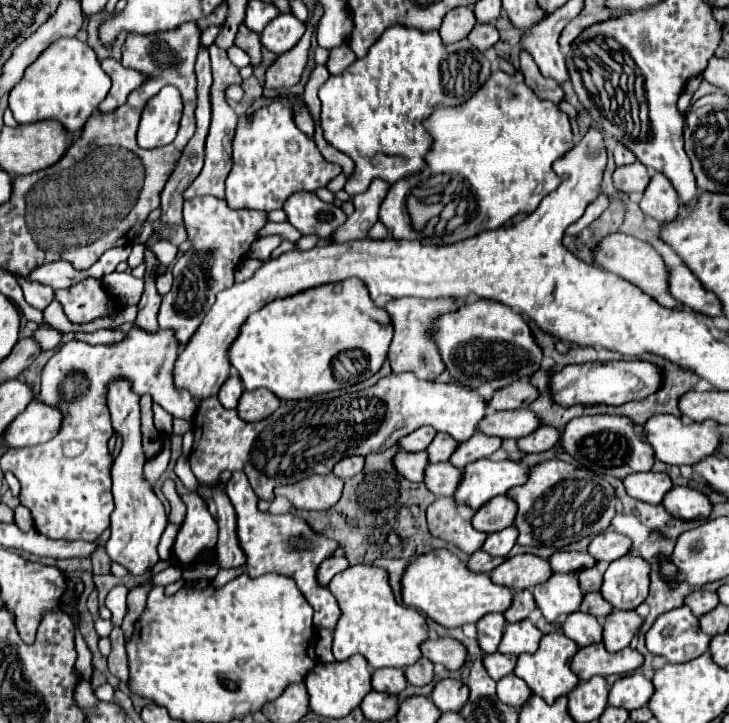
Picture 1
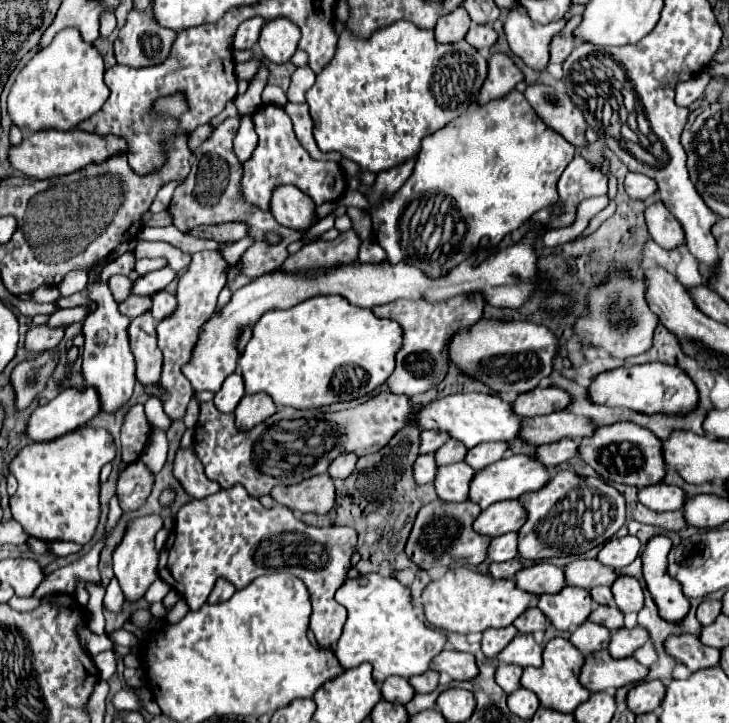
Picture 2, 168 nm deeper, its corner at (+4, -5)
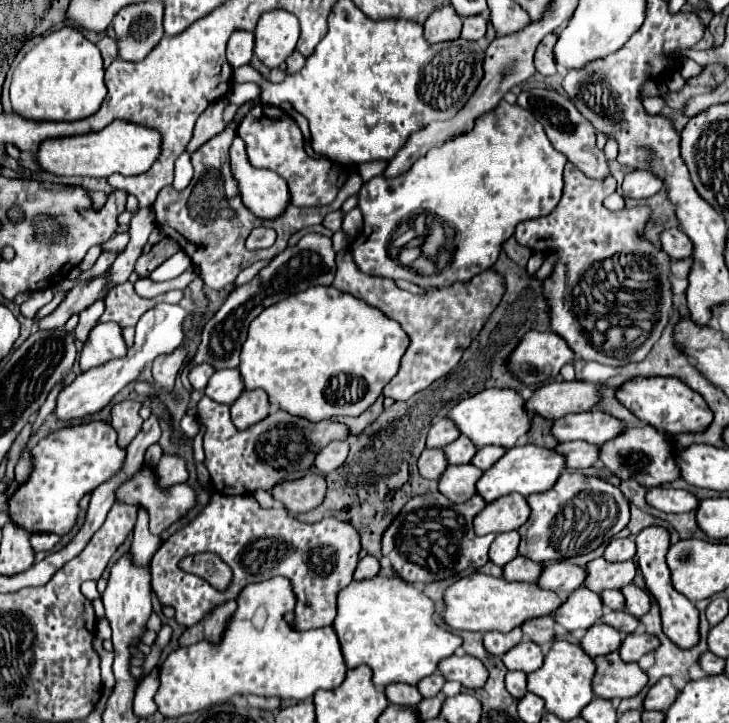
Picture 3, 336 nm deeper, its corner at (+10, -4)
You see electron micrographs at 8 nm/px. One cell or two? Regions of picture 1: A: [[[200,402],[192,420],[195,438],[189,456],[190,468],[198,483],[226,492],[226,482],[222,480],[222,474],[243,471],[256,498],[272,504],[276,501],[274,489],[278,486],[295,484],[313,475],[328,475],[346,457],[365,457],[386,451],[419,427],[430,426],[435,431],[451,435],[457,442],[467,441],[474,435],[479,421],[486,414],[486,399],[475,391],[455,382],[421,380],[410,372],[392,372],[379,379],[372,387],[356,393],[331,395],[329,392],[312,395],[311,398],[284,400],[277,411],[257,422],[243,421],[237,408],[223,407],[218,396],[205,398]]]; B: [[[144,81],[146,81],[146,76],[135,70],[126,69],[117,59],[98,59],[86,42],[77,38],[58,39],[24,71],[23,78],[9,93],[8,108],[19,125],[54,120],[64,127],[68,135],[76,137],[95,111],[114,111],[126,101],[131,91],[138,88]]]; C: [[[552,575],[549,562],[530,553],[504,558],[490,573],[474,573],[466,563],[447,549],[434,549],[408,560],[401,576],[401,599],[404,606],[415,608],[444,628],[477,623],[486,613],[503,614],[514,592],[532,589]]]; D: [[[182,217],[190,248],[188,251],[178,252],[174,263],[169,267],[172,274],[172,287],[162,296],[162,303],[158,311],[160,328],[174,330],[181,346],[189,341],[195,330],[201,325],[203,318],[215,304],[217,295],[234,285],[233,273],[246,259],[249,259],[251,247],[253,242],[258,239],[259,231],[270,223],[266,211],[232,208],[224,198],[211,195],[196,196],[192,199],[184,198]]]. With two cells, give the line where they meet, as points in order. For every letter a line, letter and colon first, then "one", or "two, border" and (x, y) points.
A: one
B: two, border (100, 60), (100, 67), (110, 79), (111, 85), (107, 94), (98, 105), (98, 110)
C: two, border (490, 573), (490, 578), (495, 583), (503, 584), (514, 591)
D: one

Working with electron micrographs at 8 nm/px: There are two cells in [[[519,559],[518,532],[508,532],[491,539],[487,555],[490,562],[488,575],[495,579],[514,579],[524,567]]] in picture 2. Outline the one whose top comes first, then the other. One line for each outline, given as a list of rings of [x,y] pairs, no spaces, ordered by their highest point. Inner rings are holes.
[[[508,532],[491,539],[487,555],[490,563],[508,562],[518,556],[518,532]]]
[[[519,556],[508,562],[490,563],[488,575],[495,579],[514,579],[518,572],[523,570],[523,564],[519,562]]]

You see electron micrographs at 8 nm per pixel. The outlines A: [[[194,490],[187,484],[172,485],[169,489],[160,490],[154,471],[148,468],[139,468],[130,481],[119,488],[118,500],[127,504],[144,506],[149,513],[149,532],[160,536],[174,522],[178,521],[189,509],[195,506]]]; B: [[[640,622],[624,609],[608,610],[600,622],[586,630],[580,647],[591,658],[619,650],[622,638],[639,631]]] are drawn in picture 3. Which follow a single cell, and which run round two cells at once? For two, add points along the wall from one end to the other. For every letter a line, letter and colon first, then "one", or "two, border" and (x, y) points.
A: one
B: two, border (600, 622), (610, 624), (622, 637)

